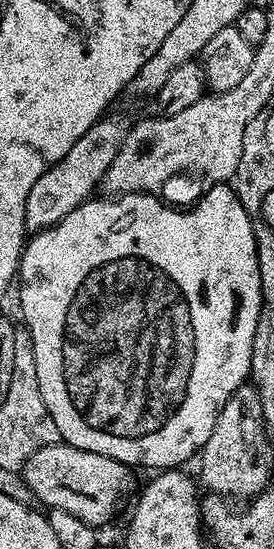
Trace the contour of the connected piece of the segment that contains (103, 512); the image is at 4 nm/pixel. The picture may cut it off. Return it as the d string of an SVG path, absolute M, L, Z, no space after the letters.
M65 443L40 447L20 470L33 498L43 501L47 510L68 511L95 527L103 527L113 519L122 496L130 489L130 473L131 466L108 455L96 455Z

